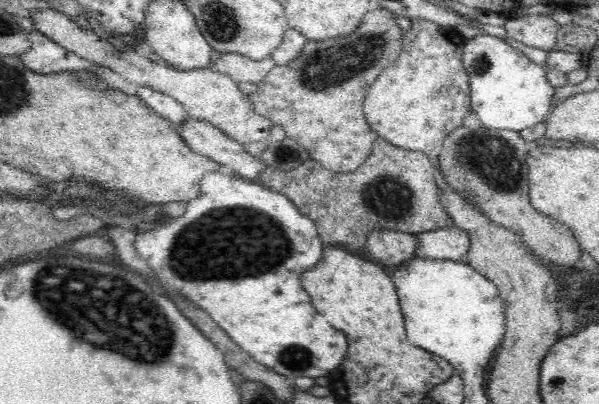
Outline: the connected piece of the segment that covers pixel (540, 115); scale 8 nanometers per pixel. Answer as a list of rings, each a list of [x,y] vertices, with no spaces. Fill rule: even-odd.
[[[483,32],[466,41],[462,61],[469,76],[470,108],[479,115],[483,127],[521,133],[547,120],[555,89],[547,79],[545,68],[527,58],[518,45]]]

